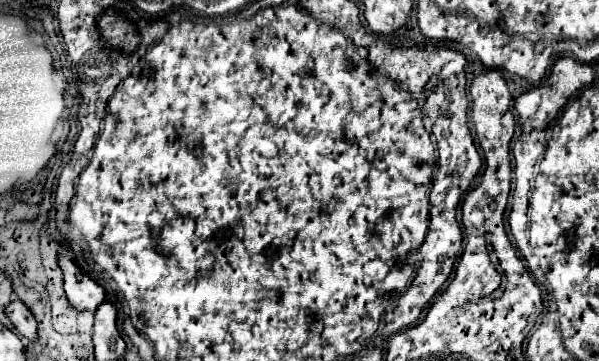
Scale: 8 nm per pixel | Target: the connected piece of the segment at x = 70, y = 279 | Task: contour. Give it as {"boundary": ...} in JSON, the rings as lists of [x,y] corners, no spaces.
{"boundary":[[[63,245],[59,255],[57,255],[57,263],[65,275],[65,293],[71,301],[71,305],[77,311],[95,311],[97,305],[101,305],[101,301],[105,301],[105,289],[95,283],[89,273],[81,271],[79,265],[73,261],[73,251],[71,247]]]}

